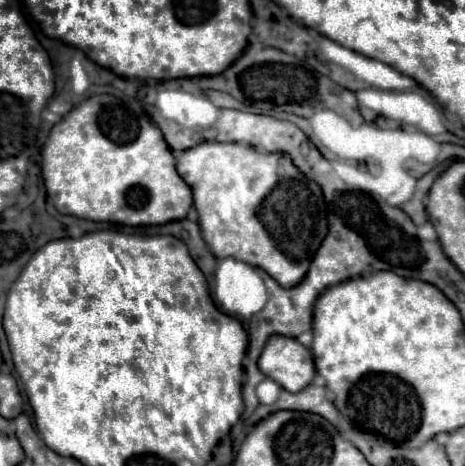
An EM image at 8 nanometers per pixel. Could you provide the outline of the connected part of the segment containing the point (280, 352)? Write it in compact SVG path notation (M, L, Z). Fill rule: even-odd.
M271 336L259 358L259 370L289 392L303 390L315 376L311 352L285 336Z

